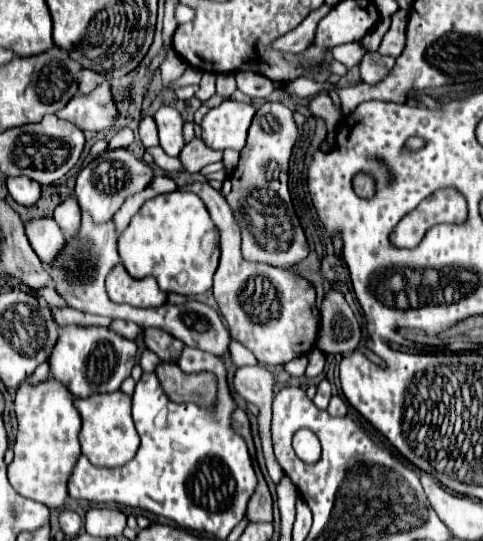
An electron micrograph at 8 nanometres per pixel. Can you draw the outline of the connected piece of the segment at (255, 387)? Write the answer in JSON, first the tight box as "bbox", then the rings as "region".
{"bbox":[233,365,283,483],"region":[[[253,365],[253,367],[239,367],[233,379],[233,389],[249,403],[259,407],[261,419],[259,419],[259,433],[263,441],[263,453],[265,453],[265,463],[271,479],[275,483],[281,481],[283,469],[275,461],[273,447],[271,447],[271,401],[275,395],[275,375],[263,367],[263,365]]]}

